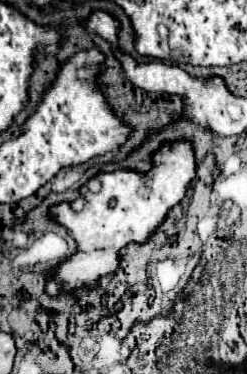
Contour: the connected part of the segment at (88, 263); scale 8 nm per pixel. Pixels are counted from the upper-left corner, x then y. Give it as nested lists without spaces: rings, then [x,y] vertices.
[[[191,140],[163,142],[151,154],[151,160],[155,162],[149,172],[137,172],[129,168],[99,172],[99,192],[91,192],[87,186],[81,188],[81,196],[85,200],[81,212],[75,212],[71,202],[59,202],[49,208],[49,216],[55,216],[55,220],[65,226],[75,240],[75,252],[65,262],[59,262],[47,272],[45,294],[59,298],[61,294],[99,288],[101,278],[117,274],[121,262],[119,250],[123,250],[129,242],[149,242],[151,234],[165,222],[167,212],[187,196],[187,190],[197,176],[197,162]]]

